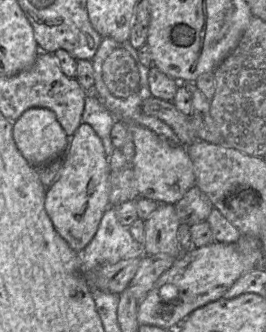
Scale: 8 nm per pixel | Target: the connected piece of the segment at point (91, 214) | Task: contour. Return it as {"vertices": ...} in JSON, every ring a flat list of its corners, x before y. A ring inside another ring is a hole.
{"vertices":[[81,123,76,132,70,137,67,151,62,157,62,170,58,179,47,188,45,210,59,235,75,251,80,252,94,237,104,212,109,204,109,177,111,167,102,140,87,123]]}

